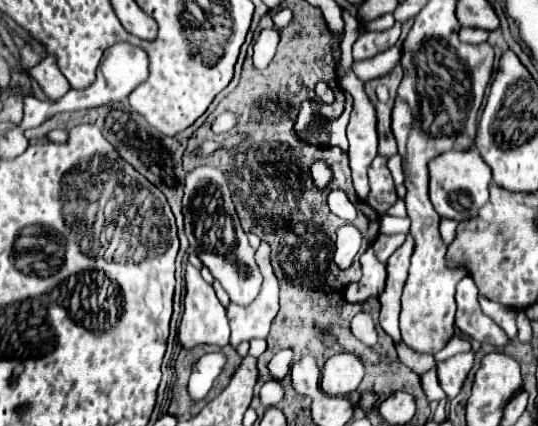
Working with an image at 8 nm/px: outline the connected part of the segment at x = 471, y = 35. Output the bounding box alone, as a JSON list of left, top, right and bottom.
[459,28,489,42]

